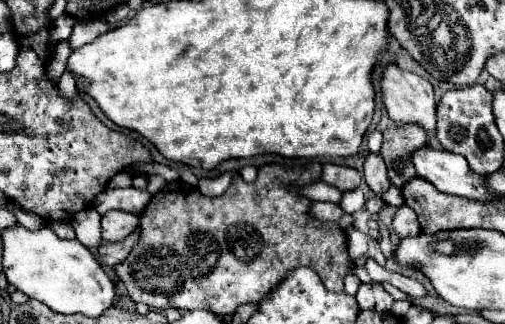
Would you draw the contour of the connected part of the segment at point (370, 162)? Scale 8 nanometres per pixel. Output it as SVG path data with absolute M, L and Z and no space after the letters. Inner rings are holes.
M368 153L364 161L364 179L374 193L384 193L390 187L390 179L386 175L386 165L378 153Z

